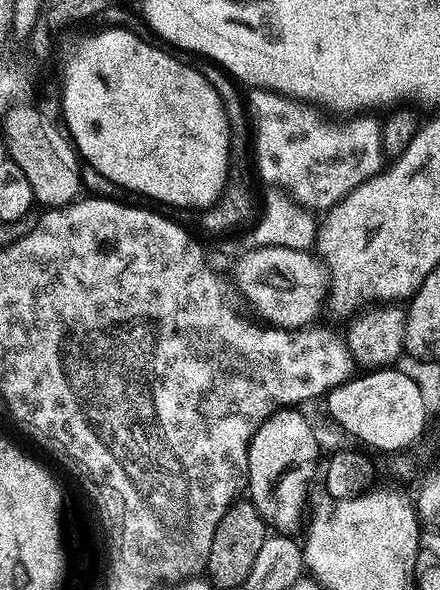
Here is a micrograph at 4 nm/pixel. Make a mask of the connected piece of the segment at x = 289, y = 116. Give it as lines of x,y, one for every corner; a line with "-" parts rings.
252,89
247,92
246,106
248,108
248,117
250,120
250,139
254,144
254,167
266,182
272,183
273,188
285,189
296,201
303,206
311,209
316,213
327,212
329,207
332,207
338,201
342,201
348,194
358,185
362,185
370,177
379,175
382,168
385,166
386,158
383,153
381,131
381,120
376,117
354,117
349,121
336,121
340,123
328,124
322,119
320,114
313,106
306,103
301,103
298,99
290,99
287,95
280,95
276,91
265,91
263,89

